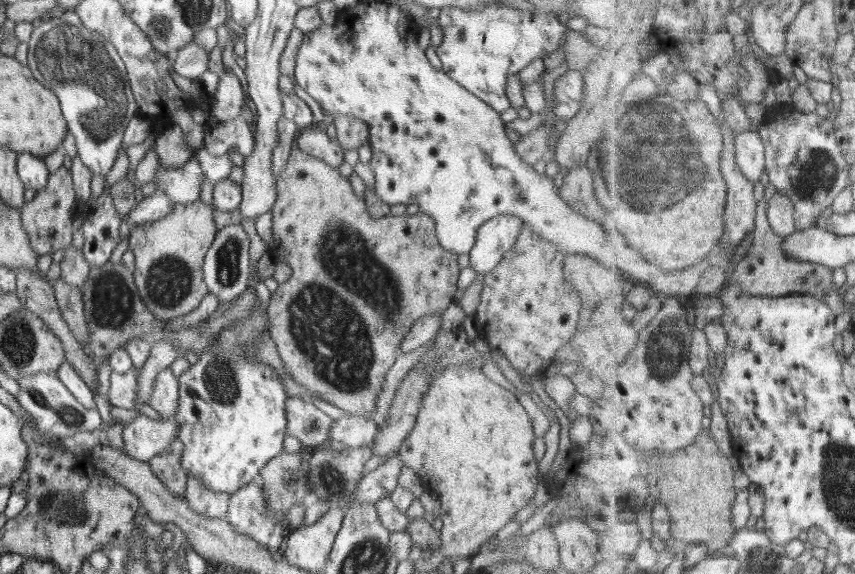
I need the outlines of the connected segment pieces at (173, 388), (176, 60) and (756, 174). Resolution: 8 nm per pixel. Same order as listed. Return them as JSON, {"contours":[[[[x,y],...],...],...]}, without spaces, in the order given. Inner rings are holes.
{"contours":[[[[170,367],[165,368],[155,376],[149,404],[162,419],[172,419],[179,405],[178,399],[179,378]]],[[[189,43],[172,55],[173,70],[193,80],[198,80],[208,69],[209,55],[202,46]]],[[[746,130],[737,134],[737,157],[742,170],[752,181],[762,180],[767,172],[767,144],[762,134],[756,130]]]]}

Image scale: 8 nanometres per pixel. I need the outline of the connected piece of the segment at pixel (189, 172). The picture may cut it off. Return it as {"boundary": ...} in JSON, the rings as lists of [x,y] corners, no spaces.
{"boundary":[[[192,157],[178,168],[163,167],[156,169],[154,182],[157,191],[162,191],[176,204],[190,204],[199,198],[201,182],[206,179],[199,161]]]}

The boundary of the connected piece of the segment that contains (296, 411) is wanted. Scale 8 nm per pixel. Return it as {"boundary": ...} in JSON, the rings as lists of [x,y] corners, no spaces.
{"boundary":[[[288,397],[286,401],[287,434],[295,436],[305,449],[327,445],[333,422],[310,400]]]}

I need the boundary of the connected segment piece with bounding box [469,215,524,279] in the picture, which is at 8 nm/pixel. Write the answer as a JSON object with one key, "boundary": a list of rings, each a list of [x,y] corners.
{"boundary":[[[498,215],[478,227],[474,246],[469,252],[470,268],[474,268],[476,279],[484,278],[498,266],[515,245],[523,223],[516,215]]]}

